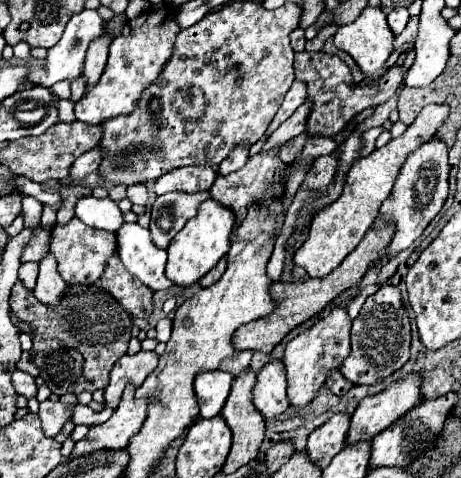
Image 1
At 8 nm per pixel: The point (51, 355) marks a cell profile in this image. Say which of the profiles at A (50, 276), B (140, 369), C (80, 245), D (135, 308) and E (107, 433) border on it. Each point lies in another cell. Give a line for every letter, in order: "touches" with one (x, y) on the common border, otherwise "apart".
A: touches (45, 302)
B: touches (111, 369)
C: touches (82, 283)
D: touches (116, 299)
E: apart

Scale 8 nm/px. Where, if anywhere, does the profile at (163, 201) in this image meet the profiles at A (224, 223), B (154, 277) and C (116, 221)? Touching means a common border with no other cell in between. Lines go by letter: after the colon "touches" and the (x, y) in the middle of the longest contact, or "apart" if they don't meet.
A: touches (187, 221)
B: touches (154, 241)
C: apart

